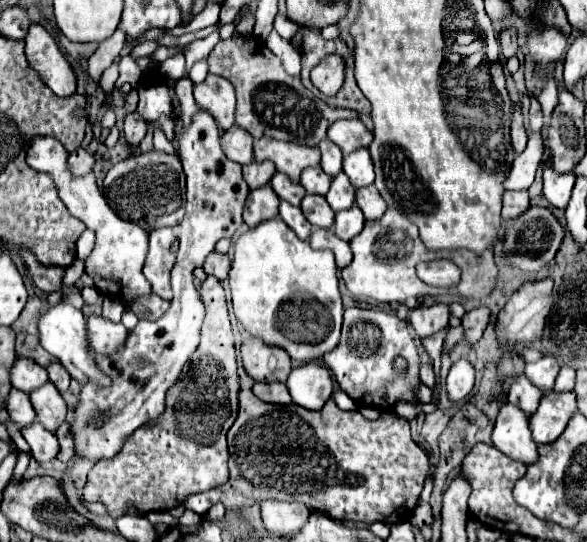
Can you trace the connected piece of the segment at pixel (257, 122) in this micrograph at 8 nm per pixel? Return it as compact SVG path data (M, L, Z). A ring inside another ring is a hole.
M239 36L221 40L213 52L209 54L209 72L227 78L237 90L237 110L235 124L251 132L253 138L261 138L267 130L269 138L275 140L291 140L303 146L317 146L327 138L327 128L335 120L359 118L357 112L347 108L331 108L317 96L313 96L299 80L299 76L289 76L283 70L283 64L273 52L265 46L265 42L257 36ZM233 46L247 46L247 52L235 50ZM221 58L231 58L233 66L223 68Z

